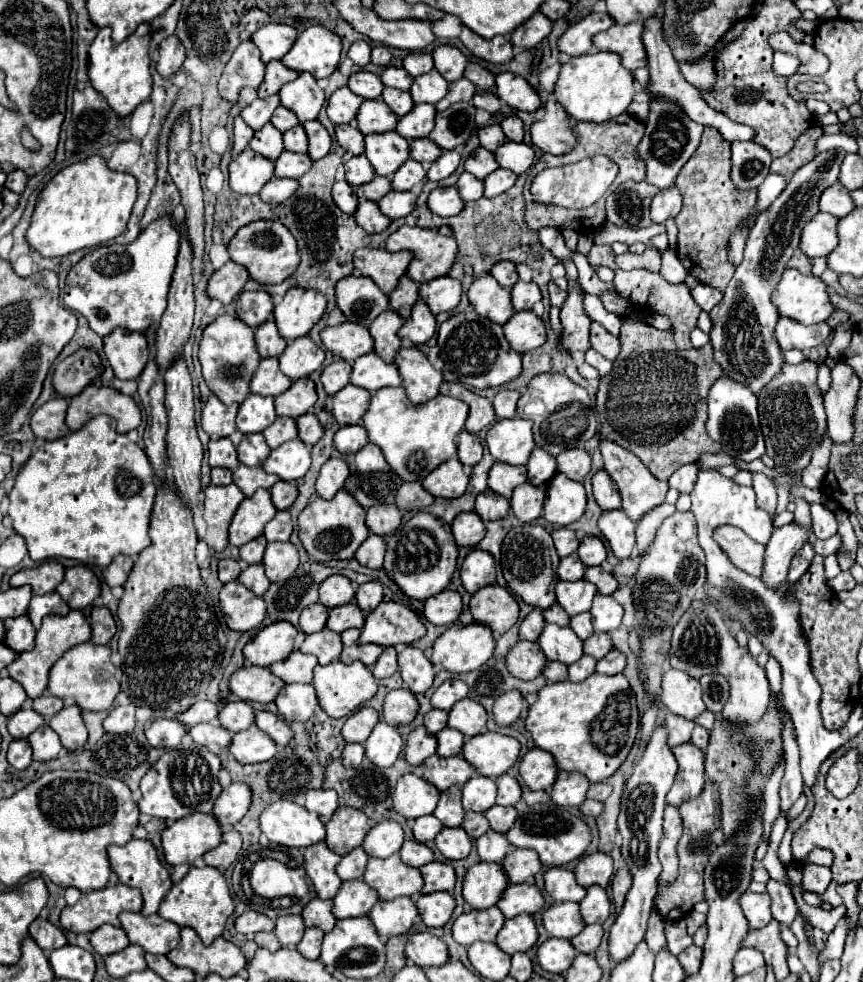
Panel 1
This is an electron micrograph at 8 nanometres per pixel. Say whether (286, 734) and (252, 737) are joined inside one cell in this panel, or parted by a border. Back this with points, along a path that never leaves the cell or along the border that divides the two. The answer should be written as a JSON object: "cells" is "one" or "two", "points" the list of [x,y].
{"cells":"two","points":[[255,723],[256,727],[259,727],[259,730],[268,734],[269,738],[278,747]]}

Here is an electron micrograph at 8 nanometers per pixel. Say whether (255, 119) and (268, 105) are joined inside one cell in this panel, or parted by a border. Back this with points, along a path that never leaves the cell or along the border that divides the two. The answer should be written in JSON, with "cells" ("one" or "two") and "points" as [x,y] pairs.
{"cells":"one","points":[[257,120]]}

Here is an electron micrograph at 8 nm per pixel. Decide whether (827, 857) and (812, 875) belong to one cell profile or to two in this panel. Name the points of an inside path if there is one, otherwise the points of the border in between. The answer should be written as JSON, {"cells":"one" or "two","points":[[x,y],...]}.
{"cells":"two","points":[[804,865],[816,864],[830,867]]}

